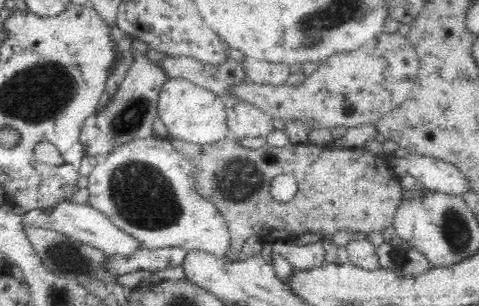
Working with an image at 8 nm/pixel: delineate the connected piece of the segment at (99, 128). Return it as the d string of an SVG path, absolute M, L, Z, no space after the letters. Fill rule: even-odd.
M135 48L132 51L132 57L132 65L116 93L106 106L90 115L80 129L80 144L84 147L85 156L100 159L108 156L120 145L139 138L156 136L153 122L158 117L159 91L168 77L158 63L150 62L145 54L141 54Z

